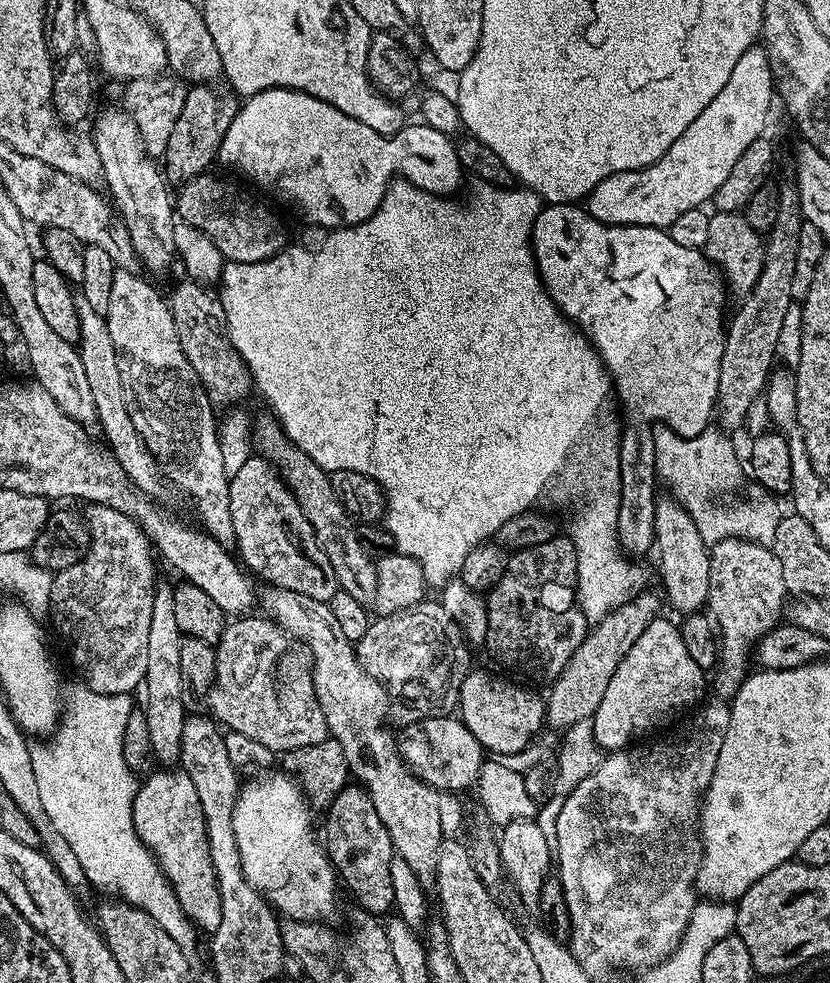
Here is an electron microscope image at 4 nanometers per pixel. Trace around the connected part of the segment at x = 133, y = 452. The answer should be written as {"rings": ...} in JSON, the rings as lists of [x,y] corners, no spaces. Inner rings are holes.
{"rings":[[[74,294],[75,308],[78,310],[80,339],[78,351],[85,367],[86,379],[93,392],[97,425],[102,428],[104,438],[110,446],[109,451],[122,466],[123,472],[131,478],[136,488],[155,500],[162,500],[168,491],[156,459],[149,452],[149,448],[141,440],[133,419],[130,418],[128,403],[125,400],[124,387],[122,386],[121,371],[118,370],[117,350],[111,341],[107,317],[90,305],[86,296]]]}

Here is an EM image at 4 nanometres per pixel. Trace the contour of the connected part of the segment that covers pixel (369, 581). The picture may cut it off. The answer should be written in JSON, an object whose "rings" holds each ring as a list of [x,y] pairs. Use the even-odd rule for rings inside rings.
{"rings":[[[267,419],[260,420],[257,424],[255,421],[254,431],[251,433],[255,451],[276,467],[280,477],[294,494],[298,506],[302,506],[302,514],[306,514],[306,522],[310,522],[314,538],[318,538],[318,546],[322,546],[322,554],[326,554],[326,558],[330,558],[330,566],[334,566],[334,578],[339,591],[353,595],[366,606],[371,605],[378,590],[376,560],[366,554],[366,550],[362,550],[362,542],[356,533],[358,525],[342,506],[332,485],[331,475],[317,466],[314,458],[307,456],[293,441],[292,444],[288,441],[291,439],[281,428],[279,420]]]}

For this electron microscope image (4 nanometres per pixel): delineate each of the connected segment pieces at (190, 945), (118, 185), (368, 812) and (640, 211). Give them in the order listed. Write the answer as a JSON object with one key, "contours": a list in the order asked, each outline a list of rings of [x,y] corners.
{"contours":[[[[77,686],[63,693],[60,722],[56,731],[51,733],[50,739],[41,748],[32,748],[34,774],[38,778],[38,794],[42,798],[42,806],[50,822],[54,822],[54,830],[70,842],[78,862],[82,862],[82,870],[86,870],[86,878],[94,889],[101,888],[104,894],[112,898],[119,898],[125,904],[142,910],[178,942],[178,946],[185,954],[192,954],[196,948],[195,925],[179,906],[170,882],[164,877],[159,862],[152,857],[152,851],[138,838],[134,830],[132,817],[132,803],[136,797],[138,776],[123,758],[123,735],[126,729],[126,720],[134,707],[131,695],[98,694],[94,690]]],[[[120,106],[108,107],[112,108],[95,117],[94,131],[102,180],[108,183],[107,195],[124,221],[139,263],[154,272],[164,272],[178,256],[174,242],[178,217],[174,211],[173,193],[168,193],[169,185],[161,169],[160,172],[156,169],[157,161],[144,148],[138,128],[127,112]]],[[[345,786],[338,794],[338,798],[334,798],[334,802],[326,810],[325,816],[328,817],[324,820],[322,840],[326,845],[328,859],[332,861],[343,887],[345,884],[352,891],[355,903],[366,912],[381,914],[380,912],[389,911],[394,902],[394,886],[390,882],[390,864],[394,849],[390,842],[390,834],[386,826],[382,826],[382,818],[378,818],[378,810],[374,810],[374,802],[370,802],[367,791],[360,786],[352,787]]],[[[754,46],[738,58],[722,91],[690,126],[647,168],[607,176],[586,198],[588,213],[603,224],[633,224],[668,229],[685,210],[704,208],[715,197],[718,186],[730,178],[730,170],[742,158],[746,146],[765,135],[768,111],[774,100],[772,67],[767,51]]]]}

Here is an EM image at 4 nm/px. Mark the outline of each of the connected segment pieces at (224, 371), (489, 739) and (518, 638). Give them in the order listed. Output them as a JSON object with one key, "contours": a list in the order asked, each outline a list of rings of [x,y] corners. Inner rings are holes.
{"contours":[[[[184,278],[173,290],[172,296],[167,297],[168,307],[172,310],[174,330],[178,334],[182,354],[186,354],[186,362],[190,362],[200,375],[202,386],[208,391],[208,399],[216,406],[236,406],[239,400],[247,398],[248,391],[253,391],[252,374],[228,338],[228,323],[219,295],[212,293],[211,296],[208,292],[211,291],[205,285]]],[[[469,671],[460,687],[459,719],[478,738],[485,753],[496,752],[497,757],[523,752],[533,743],[536,731],[545,727],[545,697],[531,692],[523,683],[515,679],[503,680],[492,672]],[[520,683],[520,684],[515,684]]],[[[553,534],[542,546],[530,546],[521,552],[512,552],[502,578],[487,593],[488,633],[483,647],[504,668],[517,677],[553,682],[567,668],[567,663],[590,631],[590,622],[576,599],[578,554],[571,535]]]]}

